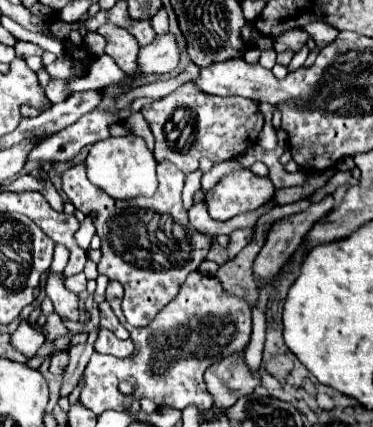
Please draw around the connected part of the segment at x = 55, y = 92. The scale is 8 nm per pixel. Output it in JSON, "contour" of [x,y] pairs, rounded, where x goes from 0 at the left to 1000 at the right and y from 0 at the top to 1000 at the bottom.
{"contour":[[[134,183],[129,201],[123,201],[123,225],[134,230],[134,239],[139,239],[139,244],[172,239],[172,234],[177,234],[177,230],[193,220],[193,211],[182,211],[182,206],[177,206],[177,192],[182,192],[182,187]]]}

